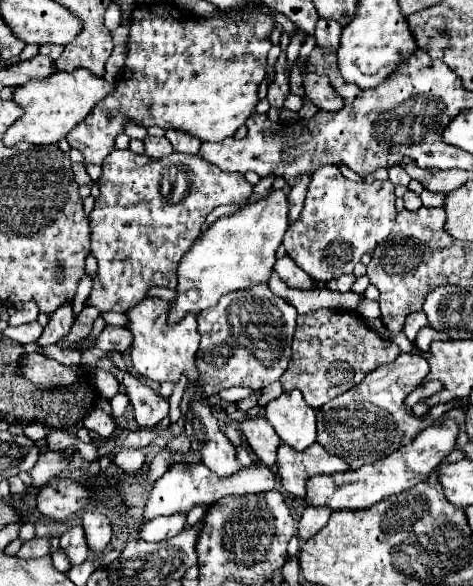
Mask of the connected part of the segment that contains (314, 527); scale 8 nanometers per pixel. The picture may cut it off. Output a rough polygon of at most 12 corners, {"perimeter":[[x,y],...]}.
{"perimeter":[[307,507],[299,537],[311,539],[329,521],[329,507]]}

